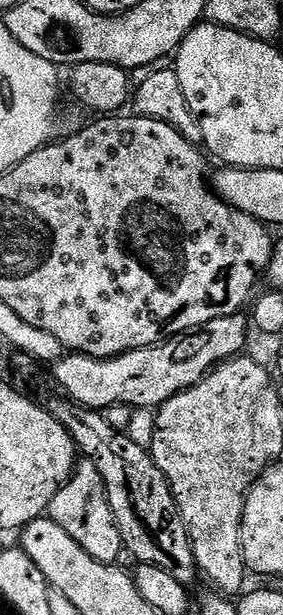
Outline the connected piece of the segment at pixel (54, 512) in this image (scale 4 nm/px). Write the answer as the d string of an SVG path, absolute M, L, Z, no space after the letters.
M86 458L80 459L74 472L57 490L49 509L49 518L89 554L89 558L97 558L102 564L115 564L119 555L124 555L121 530L113 518L113 510L109 506L109 498L105 494L105 482L101 474L97 474L97 466Z

